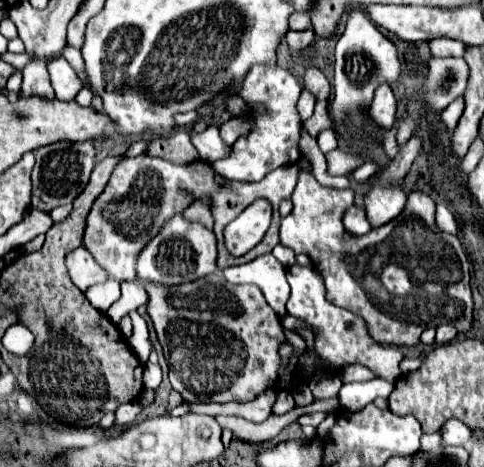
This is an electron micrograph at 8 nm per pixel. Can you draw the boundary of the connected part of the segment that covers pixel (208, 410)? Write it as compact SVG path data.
M268 388L262 394L258 394L254 400L244 402L244 404L188 404L184 402L182 406L174 408L170 414L172 416L184 416L184 414L208 414L208 416L218 416L218 414L234 414L234 416L242 416L250 422L264 422L264 418L268 418L272 412L272 404L276 400L278 390L276 388Z

